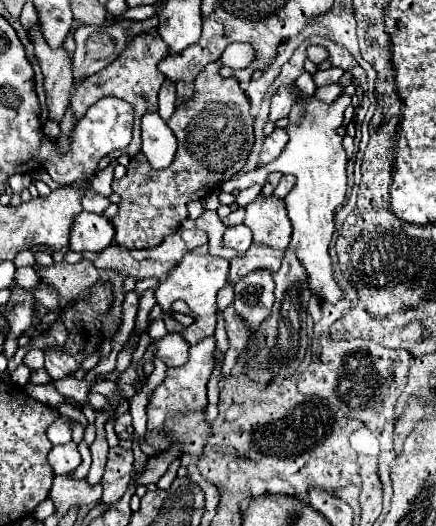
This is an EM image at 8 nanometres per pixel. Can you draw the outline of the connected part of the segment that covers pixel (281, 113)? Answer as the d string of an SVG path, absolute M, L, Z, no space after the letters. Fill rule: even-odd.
M281 86L275 96L271 98L271 112L269 112L269 120L277 122L279 118L285 118L293 106L295 96L291 94L291 86Z

